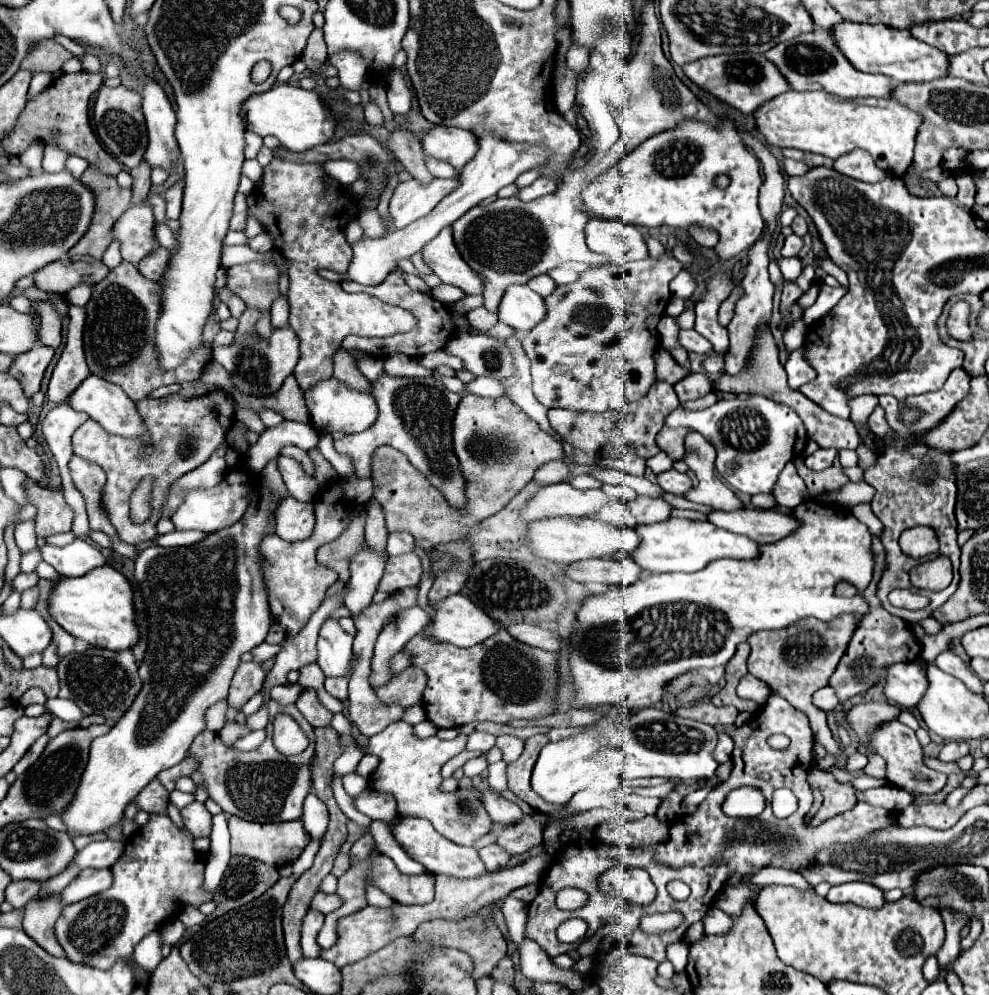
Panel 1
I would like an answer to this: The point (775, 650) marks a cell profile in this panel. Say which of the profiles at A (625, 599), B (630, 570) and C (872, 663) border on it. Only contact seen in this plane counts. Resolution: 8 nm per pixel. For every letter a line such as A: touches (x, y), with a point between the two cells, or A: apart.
A: touches (804, 618)
B: apart
C: touches (845, 651)

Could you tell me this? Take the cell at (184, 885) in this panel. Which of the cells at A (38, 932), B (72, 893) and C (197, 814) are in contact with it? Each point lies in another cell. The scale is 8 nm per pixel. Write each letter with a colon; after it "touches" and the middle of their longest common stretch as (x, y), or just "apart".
A: touches (55, 933)
B: touches (94, 894)
C: touches (189, 832)

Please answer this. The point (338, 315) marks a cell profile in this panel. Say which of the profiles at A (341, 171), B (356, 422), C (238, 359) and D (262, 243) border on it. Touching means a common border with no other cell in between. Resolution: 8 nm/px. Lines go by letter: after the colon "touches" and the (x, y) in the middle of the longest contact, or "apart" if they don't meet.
A: touches (331, 176)
B: touches (318, 382)
C: touches (299, 346)
D: touches (271, 239)

